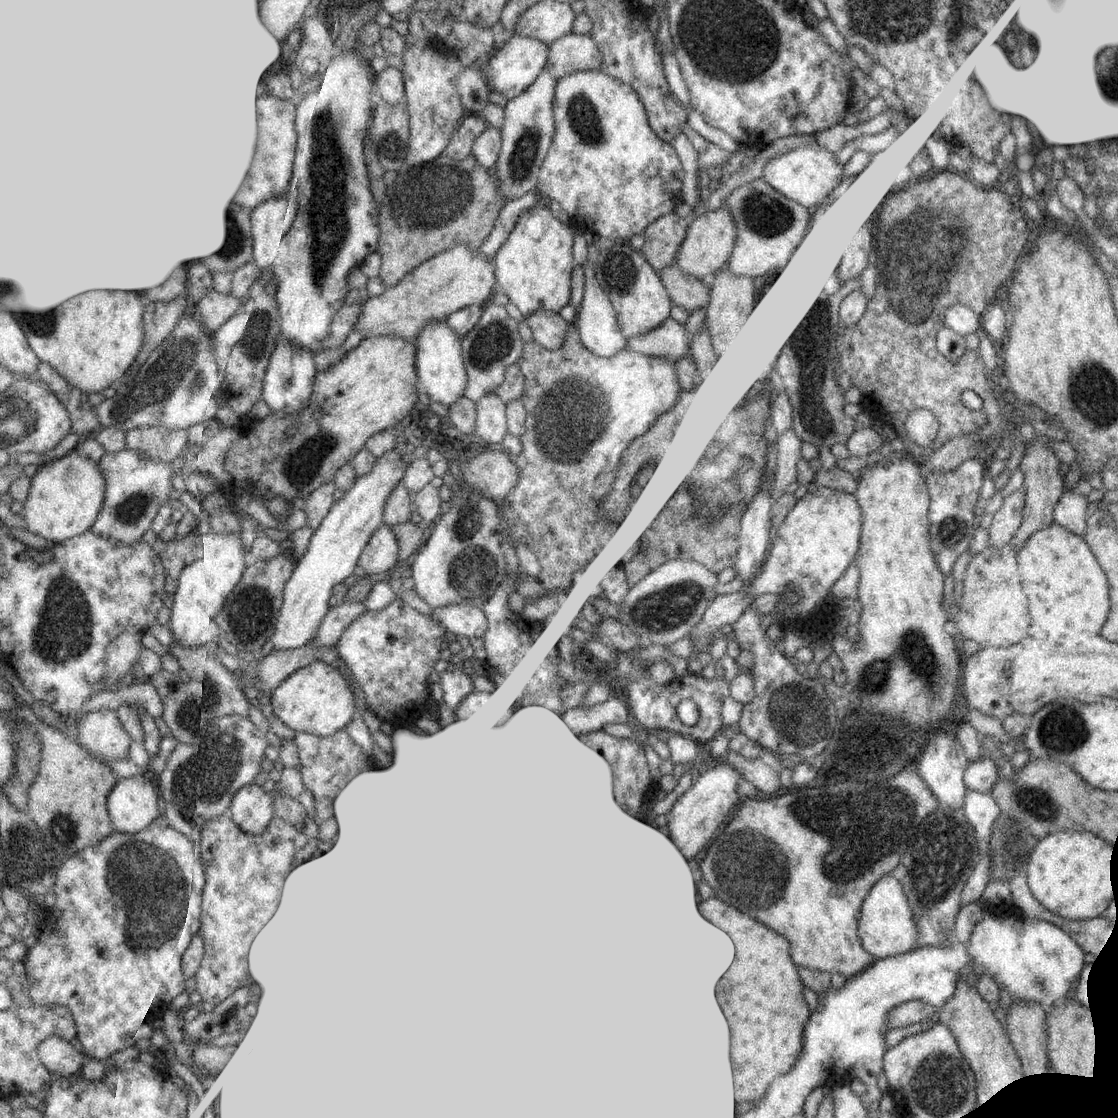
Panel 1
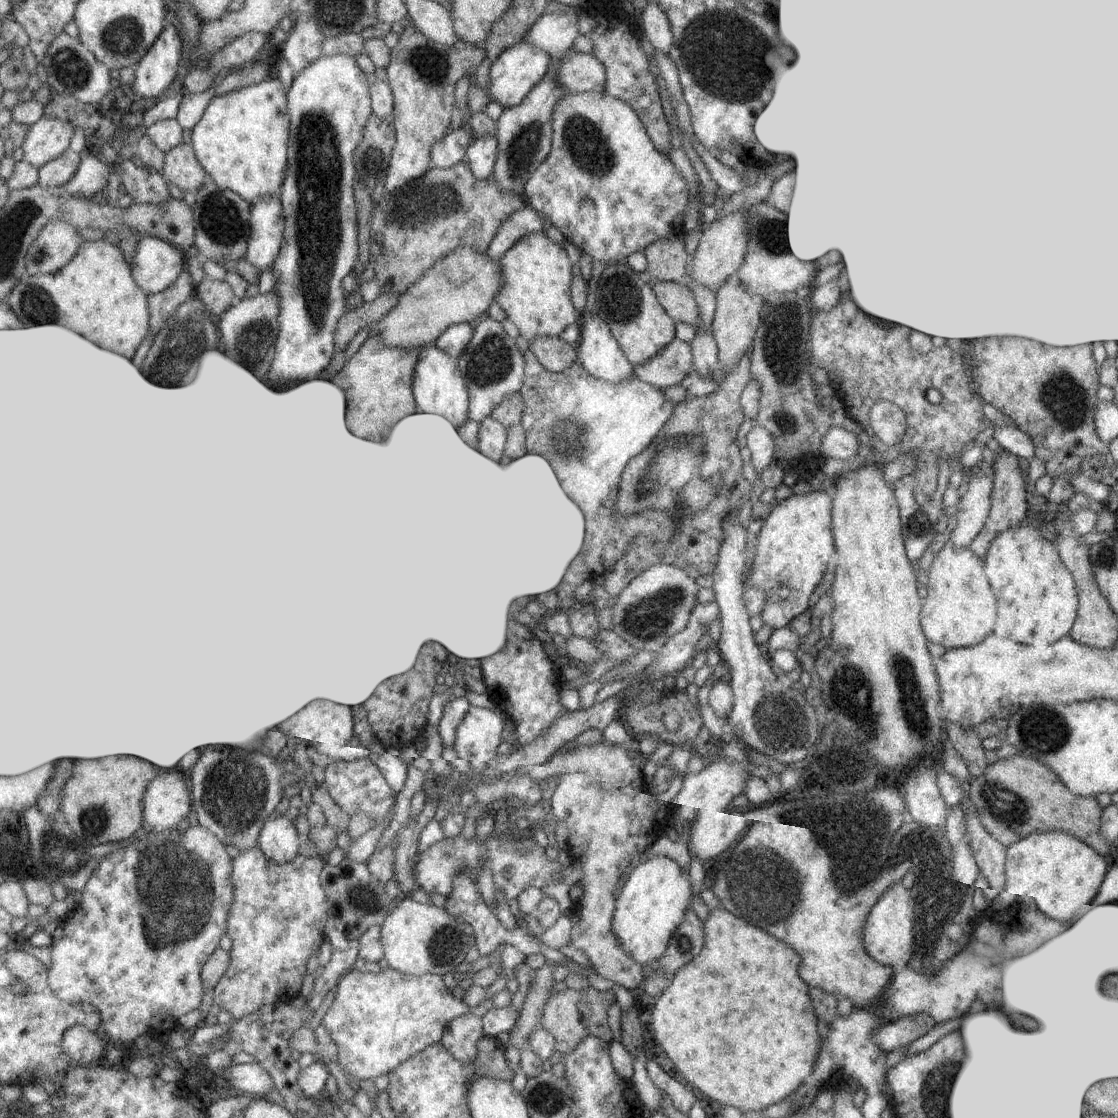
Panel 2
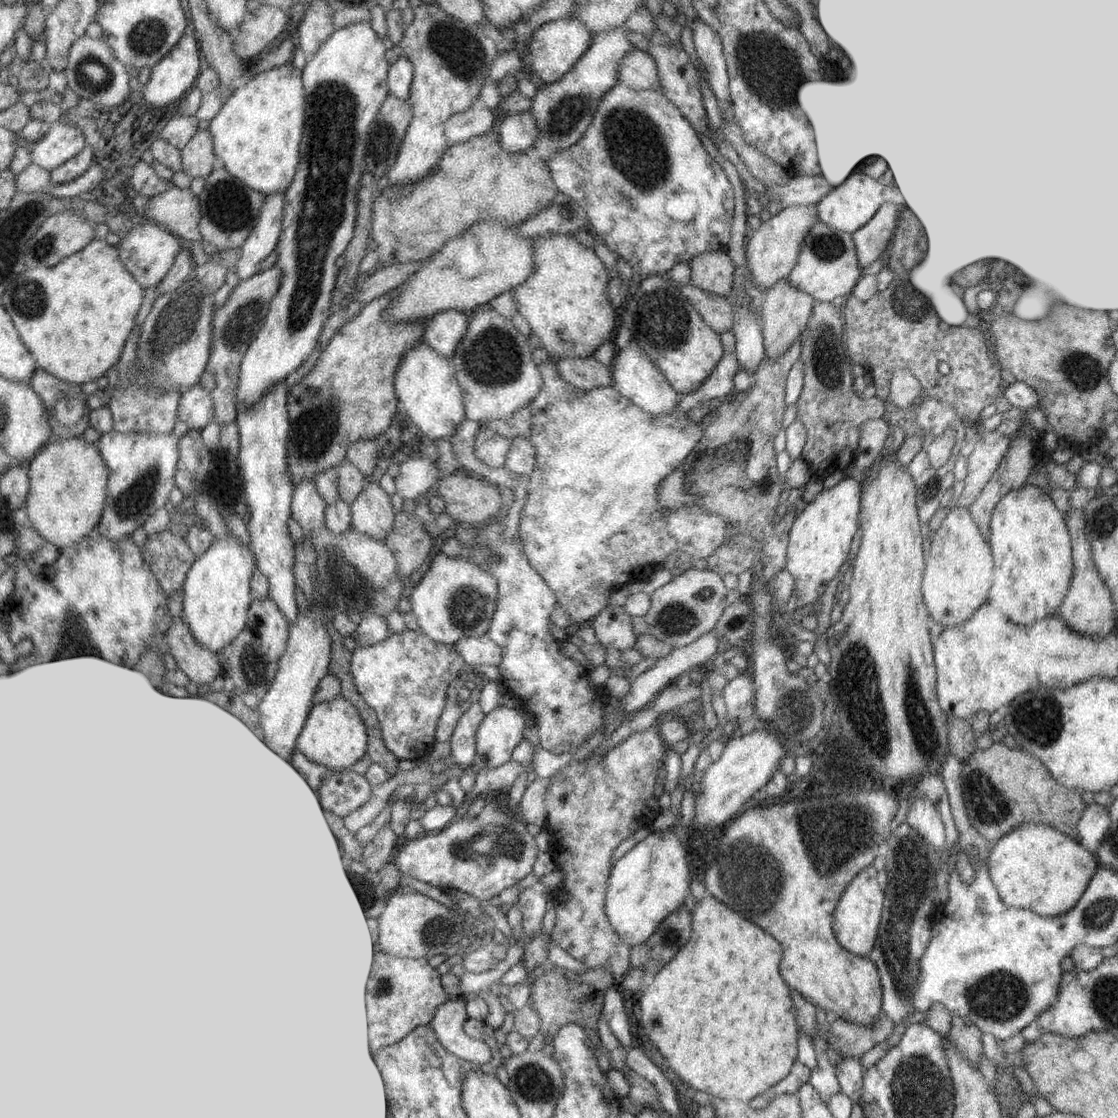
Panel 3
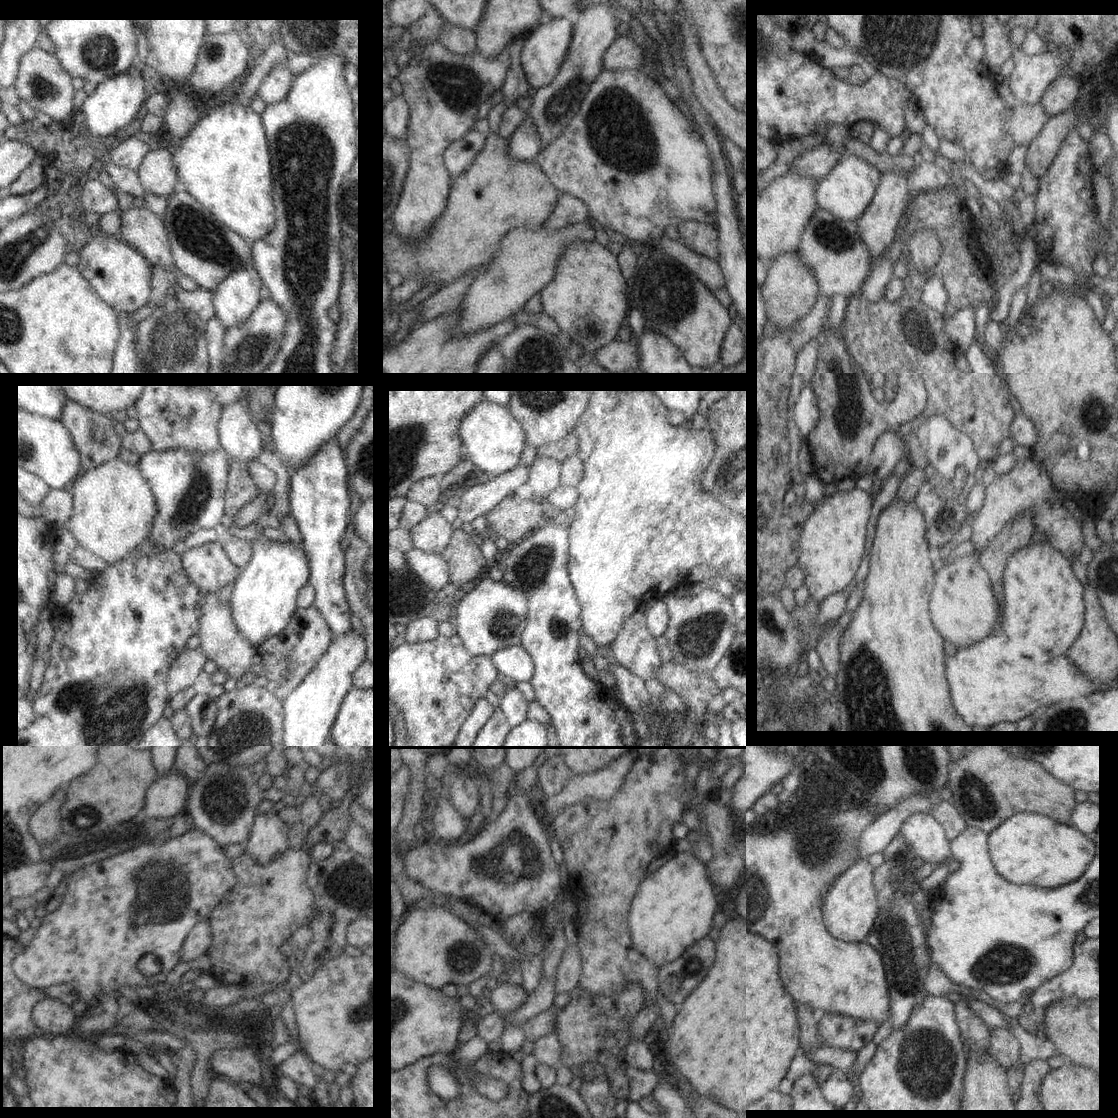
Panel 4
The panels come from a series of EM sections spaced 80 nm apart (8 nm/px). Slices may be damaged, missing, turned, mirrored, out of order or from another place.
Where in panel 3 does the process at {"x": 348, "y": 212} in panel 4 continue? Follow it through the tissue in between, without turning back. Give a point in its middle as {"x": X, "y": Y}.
{"x": 384, "y": 138}

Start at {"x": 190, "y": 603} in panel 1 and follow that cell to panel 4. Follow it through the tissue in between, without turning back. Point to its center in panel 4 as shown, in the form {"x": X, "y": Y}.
{"x": 265, "y": 601}

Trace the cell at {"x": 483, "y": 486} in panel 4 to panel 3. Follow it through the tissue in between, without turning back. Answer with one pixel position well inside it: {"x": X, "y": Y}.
{"x": 417, "y": 474}

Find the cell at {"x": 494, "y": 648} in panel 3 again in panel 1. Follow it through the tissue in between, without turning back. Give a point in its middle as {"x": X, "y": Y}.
{"x": 463, "y": 621}

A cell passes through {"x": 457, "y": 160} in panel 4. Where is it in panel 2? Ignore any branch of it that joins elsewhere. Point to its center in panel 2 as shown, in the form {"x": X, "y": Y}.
{"x": 449, "y": 150}

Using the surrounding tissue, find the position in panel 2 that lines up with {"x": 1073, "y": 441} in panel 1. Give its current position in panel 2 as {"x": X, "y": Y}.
{"x": 1037, "y": 436}

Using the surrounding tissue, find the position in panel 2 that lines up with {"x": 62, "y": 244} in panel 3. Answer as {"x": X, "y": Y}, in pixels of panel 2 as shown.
{"x": 62, "y": 247}

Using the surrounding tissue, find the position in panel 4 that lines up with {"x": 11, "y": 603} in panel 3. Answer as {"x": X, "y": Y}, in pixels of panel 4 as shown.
{"x": 52, "y": 615}

